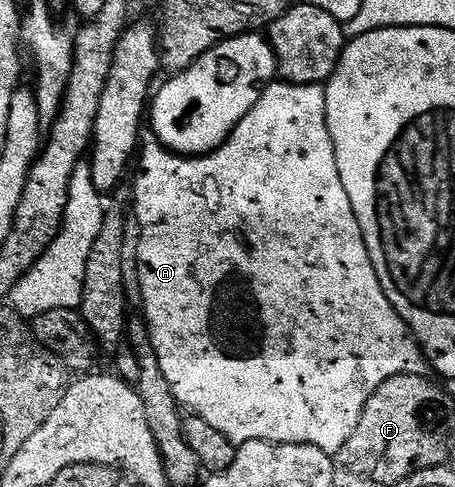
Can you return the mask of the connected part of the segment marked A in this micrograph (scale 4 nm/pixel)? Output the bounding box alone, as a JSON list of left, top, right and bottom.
[132,84,430,454]

